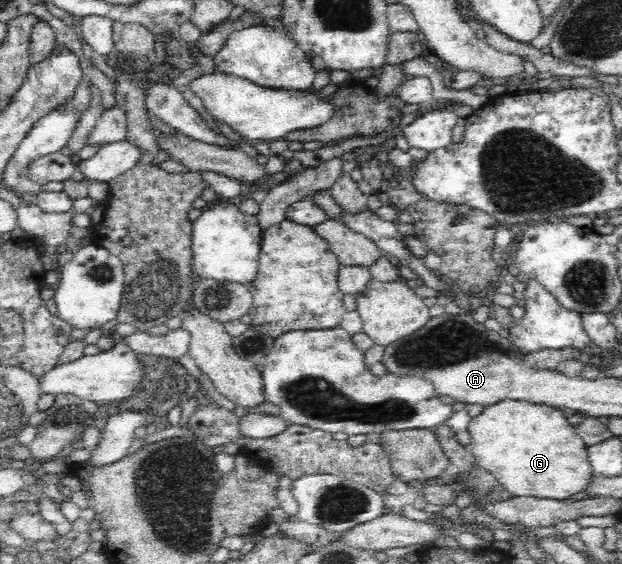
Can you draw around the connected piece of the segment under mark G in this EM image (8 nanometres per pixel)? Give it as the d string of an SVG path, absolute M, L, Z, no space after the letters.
M503 400L503 402L499 402L499 404L485 407L479 415L471 418L468 432L470 433L472 442L468 445L468 449L473 453L473 456L476 457L476 462L479 463L479 466L484 468L487 472L490 472L511 497L531 496L533 498L547 498L557 501L569 500L571 496L575 496L575 494L587 490L587 487L593 480L594 470L589 462L589 447L576 434L574 426L567 421L567 414L568 413L562 409L553 406L545 406L544 404L529 404L528 402L517 402L516 400Z

